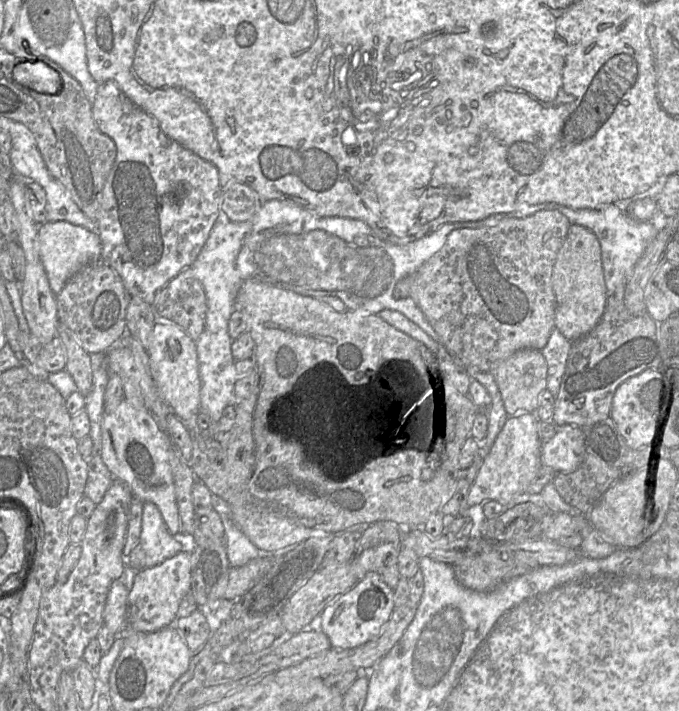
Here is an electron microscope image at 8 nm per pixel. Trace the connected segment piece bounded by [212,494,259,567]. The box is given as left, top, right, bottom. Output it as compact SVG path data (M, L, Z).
M212 494L213 509L220 515L225 535L227 557L231 567L241 567L259 557L259 549L241 532L231 518L229 505Z

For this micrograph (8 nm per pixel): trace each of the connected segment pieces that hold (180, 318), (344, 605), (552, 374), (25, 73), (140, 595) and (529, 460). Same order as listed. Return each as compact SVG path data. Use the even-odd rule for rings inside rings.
M192 267L170 280L157 293L151 306L159 323L177 325L195 342L202 334L207 299Z
M370 572L321 612L321 632L328 637L332 649L345 650L356 648L380 634L390 619L394 609L394 589L387 586L379 572Z
M553 329L547 344L540 351L547 363L547 389L554 397L559 392L572 344L557 329Z
M43 62L20 63L12 75L17 83L40 93L55 94L61 88L59 73Z
M181 551L161 564L137 571L127 596L127 625L135 631L156 632L171 626L191 588L192 553Z
M519 413L509 416L488 454L485 456L474 479L468 495L467 505L471 507L474 505L482 505L485 501L496 501L504 506L510 506L515 499L524 495L531 480L541 467L541 445L542 443L538 434L538 419L534 413Z

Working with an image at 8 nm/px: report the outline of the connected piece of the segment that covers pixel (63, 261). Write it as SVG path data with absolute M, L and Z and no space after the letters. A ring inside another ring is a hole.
M45 222L38 232L39 254L50 288L57 295L67 281L86 265L101 260L102 244L96 232L65 222Z

